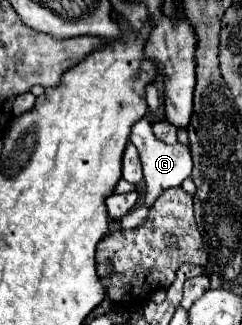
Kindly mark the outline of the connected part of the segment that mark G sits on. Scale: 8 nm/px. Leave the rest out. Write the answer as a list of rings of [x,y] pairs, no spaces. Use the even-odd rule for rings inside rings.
[[[142,118],[138,120],[134,126],[132,126],[132,134],[130,134],[130,142],[138,148],[138,154],[140,154],[140,160],[142,160],[142,166],[144,166],[144,182],[146,182],[146,195],[144,205],[151,207],[154,200],[168,188],[174,188],[174,186],[180,186],[184,178],[190,176],[192,172],[192,158],[190,158],[190,150],[176,142],[176,144],[164,144],[162,140],[158,140],[154,134],[152,134],[152,124]]]

